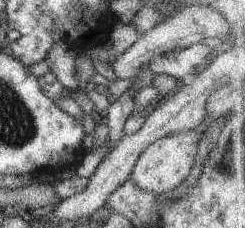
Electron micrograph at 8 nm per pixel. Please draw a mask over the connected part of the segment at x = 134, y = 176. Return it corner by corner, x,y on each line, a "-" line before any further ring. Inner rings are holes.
193,131
168,135
155,141
139,155
129,180
150,195
160,198
168,195
189,175
197,155
199,141

